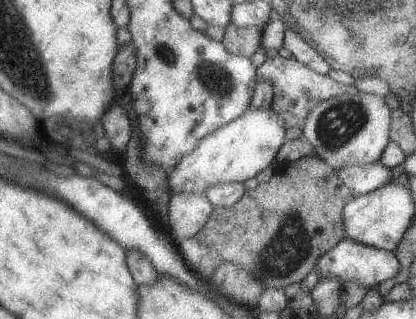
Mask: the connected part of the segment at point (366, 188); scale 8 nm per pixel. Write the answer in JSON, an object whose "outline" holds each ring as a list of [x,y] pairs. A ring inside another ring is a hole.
{"outline":[[[380,161],[367,165],[348,165],[336,171],[342,182],[346,183],[356,195],[365,195],[395,181],[391,169]]]}

